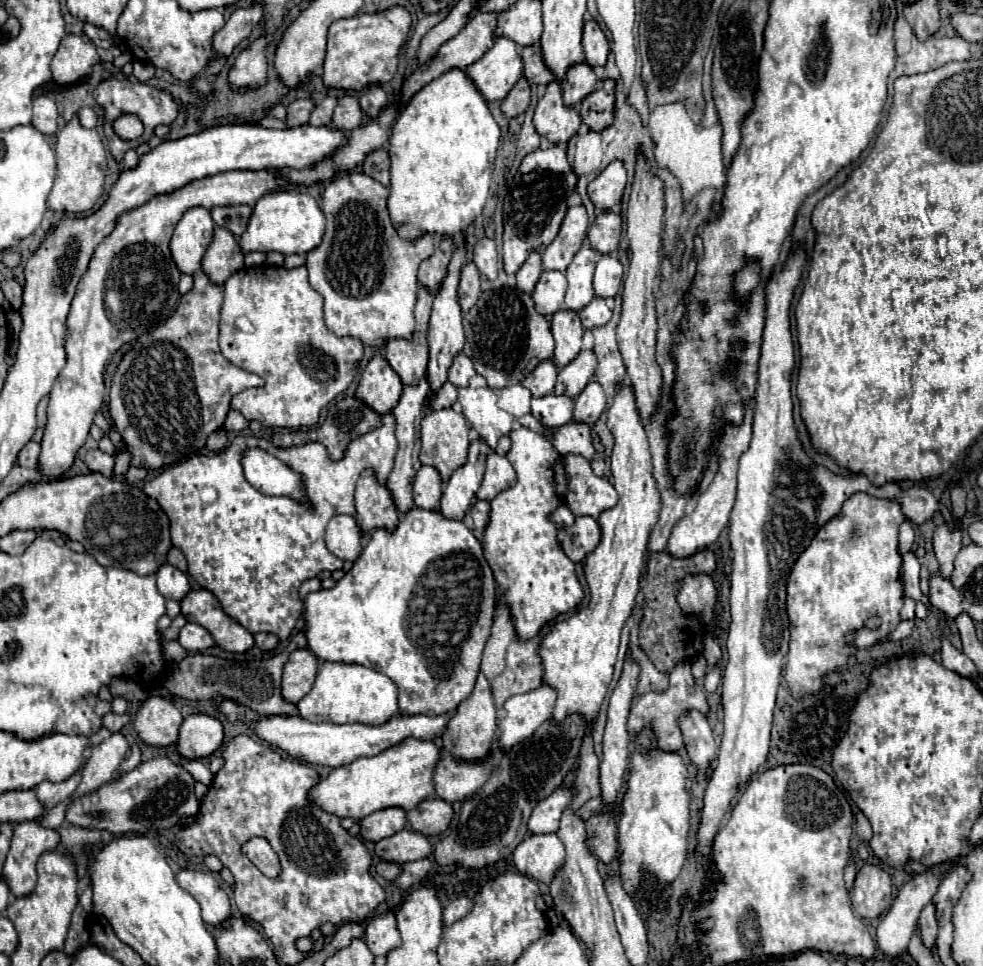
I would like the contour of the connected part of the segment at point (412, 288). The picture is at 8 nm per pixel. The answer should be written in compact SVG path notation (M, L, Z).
M351 172L335 178L323 192L323 212L327 230L315 252L307 254L309 284L325 298L325 324L337 336L355 336L363 344L383 346L387 338L411 338L415 326L415 296L419 290L417 268L435 250L435 234L421 234L415 240L405 240L397 234L387 212L389 188L363 172Z

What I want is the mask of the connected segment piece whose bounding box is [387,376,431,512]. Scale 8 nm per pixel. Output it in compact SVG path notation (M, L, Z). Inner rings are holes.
M427 376L421 378L419 384L415 384L415 386L407 384L403 388L403 394L401 394L399 404L393 408L393 416L395 416L395 422L397 422L395 434L397 434L399 450L397 450L397 456L395 456L395 468L389 474L389 478L387 478L387 486L391 488L391 492L395 492L395 504L399 504L399 512L407 512L407 510L413 508L411 484L413 484L415 472L421 468L421 462L419 462L419 446L421 446L421 430L419 430L419 424L421 424L421 420L425 416L423 402L425 402L425 396L429 394L429 390L431 388L429 388L429 382L427 382Z

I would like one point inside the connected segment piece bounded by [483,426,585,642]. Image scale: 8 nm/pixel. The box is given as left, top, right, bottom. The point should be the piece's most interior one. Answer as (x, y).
(535, 580)

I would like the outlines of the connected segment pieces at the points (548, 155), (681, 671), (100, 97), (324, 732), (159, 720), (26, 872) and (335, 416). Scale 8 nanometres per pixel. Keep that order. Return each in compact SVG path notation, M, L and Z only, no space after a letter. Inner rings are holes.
M551 144L549 148L537 148L535 152L523 158L503 208L503 264L507 274L515 274L533 250L543 252L547 244L555 240L567 212L567 198L573 194L575 184L577 174L571 170L567 162L565 146Z
M679 664L679 668L675 668L675 672L671 672L669 678L671 678L671 682L669 682L667 690L647 692L635 702L635 716L631 716L631 738L635 738L639 728L643 728L643 724L649 722L651 728L655 728L655 746L679 750L679 748L683 748L683 734L679 728L679 718L683 714L687 714L689 710L699 710L701 714L707 716L711 706L705 698L705 690L701 686L697 686L695 678L691 676L689 664Z
M107 78L107 80L101 80L99 86L95 88L93 92L95 100L99 106L103 106L105 110L105 136L109 138L109 146L111 146L111 152L117 160L123 160L123 154L129 150L129 148L137 148L139 144L147 142L151 136L153 136L153 130L155 126L159 124L171 124L179 113L179 106L175 102L175 98L165 92L165 90L157 90L153 86L147 86L139 80L117 80L117 78ZM121 114L135 114L135 116L141 116L141 122L145 126L145 132L141 134L141 138L137 140L121 140L115 130L113 130L113 122L121 116Z
M395 714L391 720L379 726L367 726L367 724L329 724L329 722L309 722L301 716L271 716L271 718L257 718L251 722L253 730L259 738L265 742L283 748L293 758L299 758L303 762L315 764L315 766L343 766L351 764L353 760L361 756L377 756L379 752L399 744L399 740L405 738L419 738L419 740L433 740L435 736L443 734L443 728L447 726L449 714L441 716L403 716Z
M151 696L137 710L133 726L139 738L149 746L173 746L179 740L181 712L171 700Z
M27 820L15 824L11 848L3 866L3 876L9 882L13 896L27 896L37 882L37 858L59 846L59 834L53 828L43 828L39 820Z
M345 396L341 402L335 402L329 408L327 418L325 418L325 422L321 426L309 430L309 440L323 442L327 446L327 450L329 450L329 456L333 460L341 460L351 440L355 440L357 436L363 436L363 434L379 428L379 426L381 426L381 416L377 414L377 422L375 422L375 410L371 410L365 402L361 402L355 396Z

